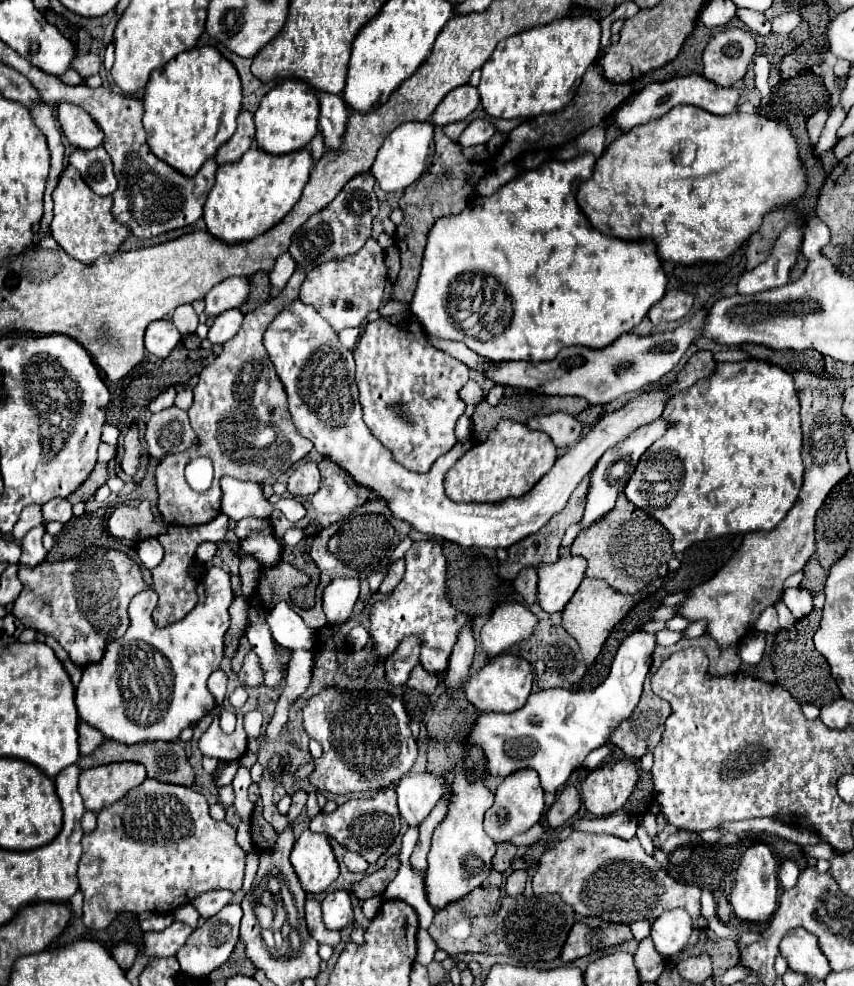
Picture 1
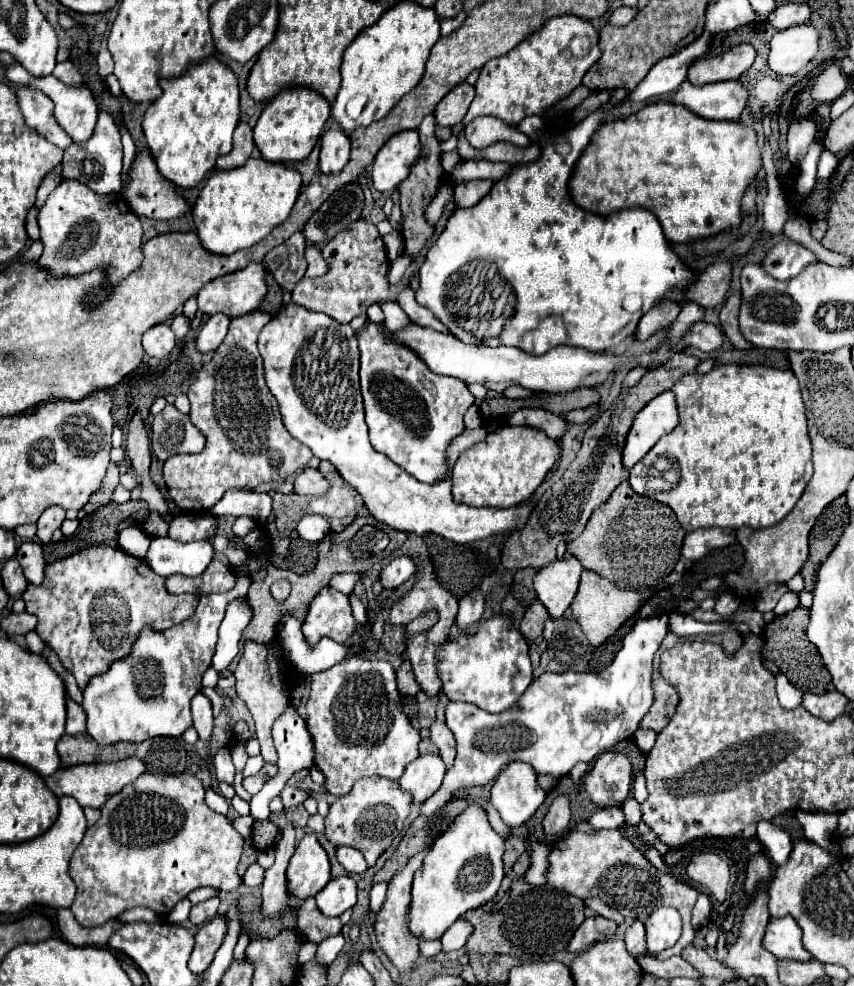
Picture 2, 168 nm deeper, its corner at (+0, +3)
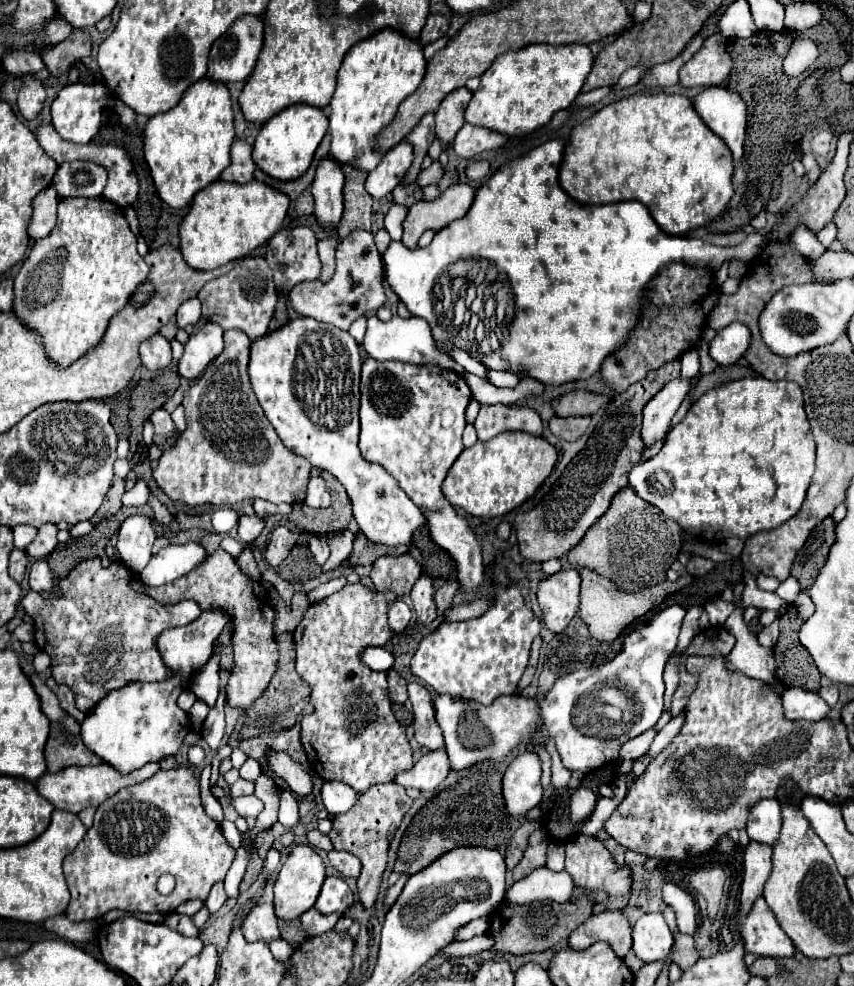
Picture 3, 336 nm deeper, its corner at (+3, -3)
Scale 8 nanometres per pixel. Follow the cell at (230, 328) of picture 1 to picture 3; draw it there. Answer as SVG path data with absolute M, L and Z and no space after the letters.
M206 322L198 332L194 332L184 346L182 358L178 360L180 376L188 380L198 378L204 372L204 368L210 364L210 360L220 356L224 348L222 334L224 330L214 322Z

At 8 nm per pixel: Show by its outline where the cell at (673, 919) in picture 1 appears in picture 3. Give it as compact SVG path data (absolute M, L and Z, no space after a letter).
M660 912L644 914L634 924L634 942L632 950L642 962L658 962L670 954L672 948L672 932Z

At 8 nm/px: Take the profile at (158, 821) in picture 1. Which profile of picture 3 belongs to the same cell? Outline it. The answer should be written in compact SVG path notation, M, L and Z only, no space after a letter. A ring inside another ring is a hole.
M184 766L178 770L158 770L152 778L140 782L138 786L122 788L96 808L92 828L64 860L64 876L72 894L66 916L74 922L94 920L112 908L120 908L124 912L172 914L186 900L206 900L210 888L218 880L226 878L232 860L234 850L226 844L220 824L208 818L202 808L200 784L194 772ZM162 874L172 874L176 878L176 890L168 896L162 896L156 890L156 882Z

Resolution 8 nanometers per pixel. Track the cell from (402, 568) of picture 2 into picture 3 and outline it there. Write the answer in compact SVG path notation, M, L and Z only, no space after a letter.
M410 554L382 556L372 564L370 578L380 592L394 592L396 596L410 594L414 582L420 578L422 568Z

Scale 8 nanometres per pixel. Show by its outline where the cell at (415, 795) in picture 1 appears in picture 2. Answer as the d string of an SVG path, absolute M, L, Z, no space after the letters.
M425 754L413 760L403 776L399 778L399 786L413 796L413 802L425 802L433 796L445 776L445 764L437 754Z

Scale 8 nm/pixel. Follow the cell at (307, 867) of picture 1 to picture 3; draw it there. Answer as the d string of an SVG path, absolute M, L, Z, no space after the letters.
M294 846L290 856L286 858L276 884L274 884L274 914L280 920L296 920L300 918L306 910L310 910L320 894L322 888L322 880L326 878L324 874L324 864L320 860L320 856L312 850L312 846Z

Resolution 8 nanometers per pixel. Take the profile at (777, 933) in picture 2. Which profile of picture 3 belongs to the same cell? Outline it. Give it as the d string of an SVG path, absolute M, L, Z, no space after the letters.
M762 896L752 904L750 912L738 920L738 932L744 940L746 952L756 956L774 958L794 954L794 944L790 944L790 938L780 932L778 922Z

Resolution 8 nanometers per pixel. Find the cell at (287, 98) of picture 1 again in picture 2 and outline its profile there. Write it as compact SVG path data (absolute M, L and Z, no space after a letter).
M297 86L289 90L281 90L275 98L271 98L257 124L255 124L255 144L265 160L271 162L289 162L289 160L305 160L315 148L323 126L331 114L329 102L315 90L307 86Z

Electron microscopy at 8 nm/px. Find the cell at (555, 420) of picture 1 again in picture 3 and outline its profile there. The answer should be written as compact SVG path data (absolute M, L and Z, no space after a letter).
M480 404L478 418L474 422L478 440L490 440L500 432L522 430L542 436L542 420L530 408L504 406L504 404Z

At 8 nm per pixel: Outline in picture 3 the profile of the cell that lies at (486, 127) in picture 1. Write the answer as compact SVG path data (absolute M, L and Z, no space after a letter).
M464 124L460 128L460 132L456 134L456 140L454 140L454 152L460 156L460 158L474 158L486 150L494 150L494 148L500 148L508 138L498 134L498 132L492 132L492 130L486 130L486 128L480 128L480 126L474 126L474 124Z

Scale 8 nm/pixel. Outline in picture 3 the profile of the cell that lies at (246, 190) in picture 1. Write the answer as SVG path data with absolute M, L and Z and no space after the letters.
M216 180L194 196L190 212L180 222L180 252L190 268L214 270L268 242L268 238L280 230L288 206L290 200L282 192L262 182L252 180L248 184L226 184L224 180Z

